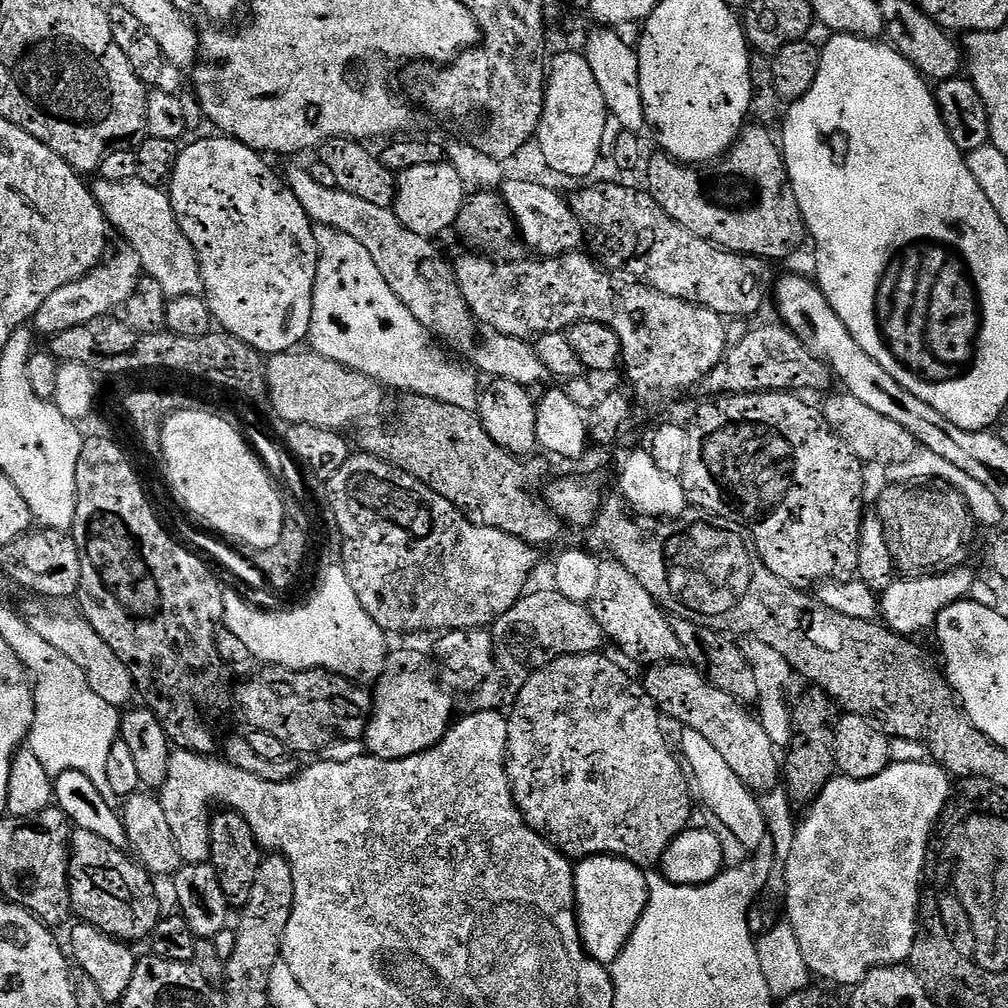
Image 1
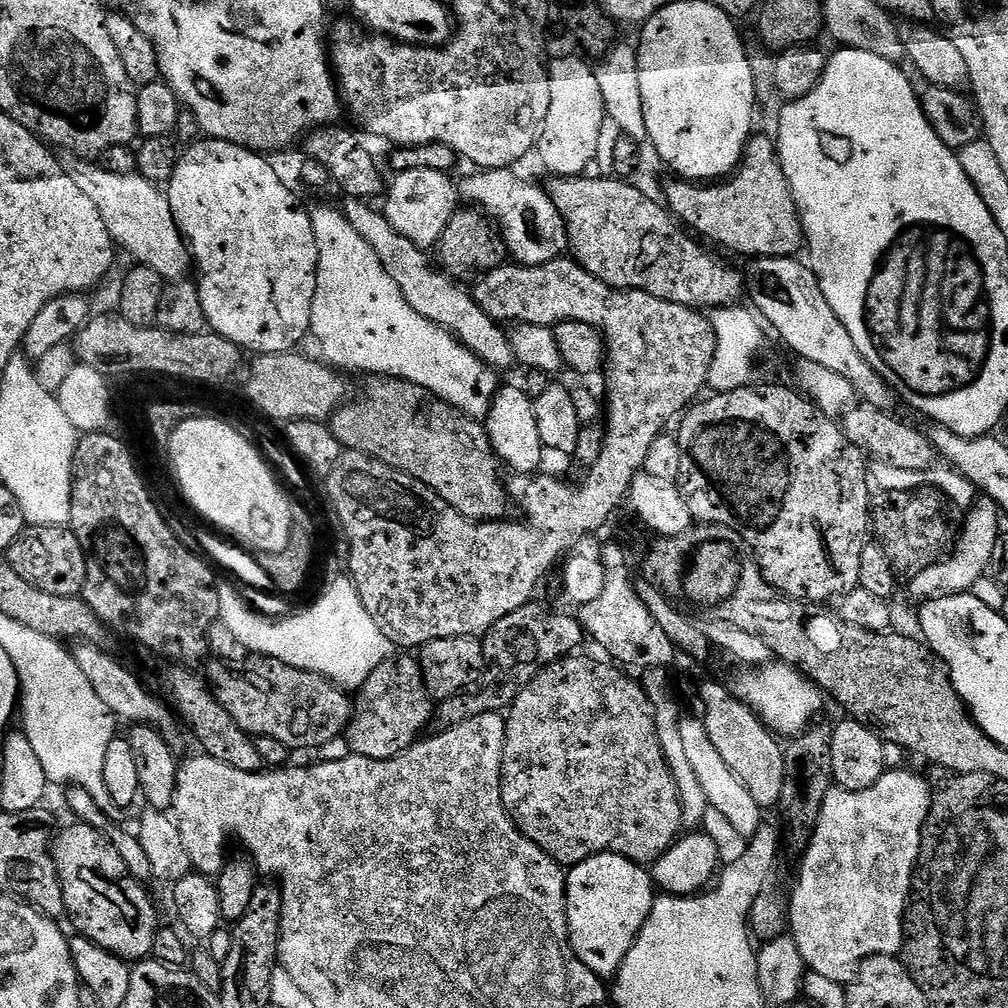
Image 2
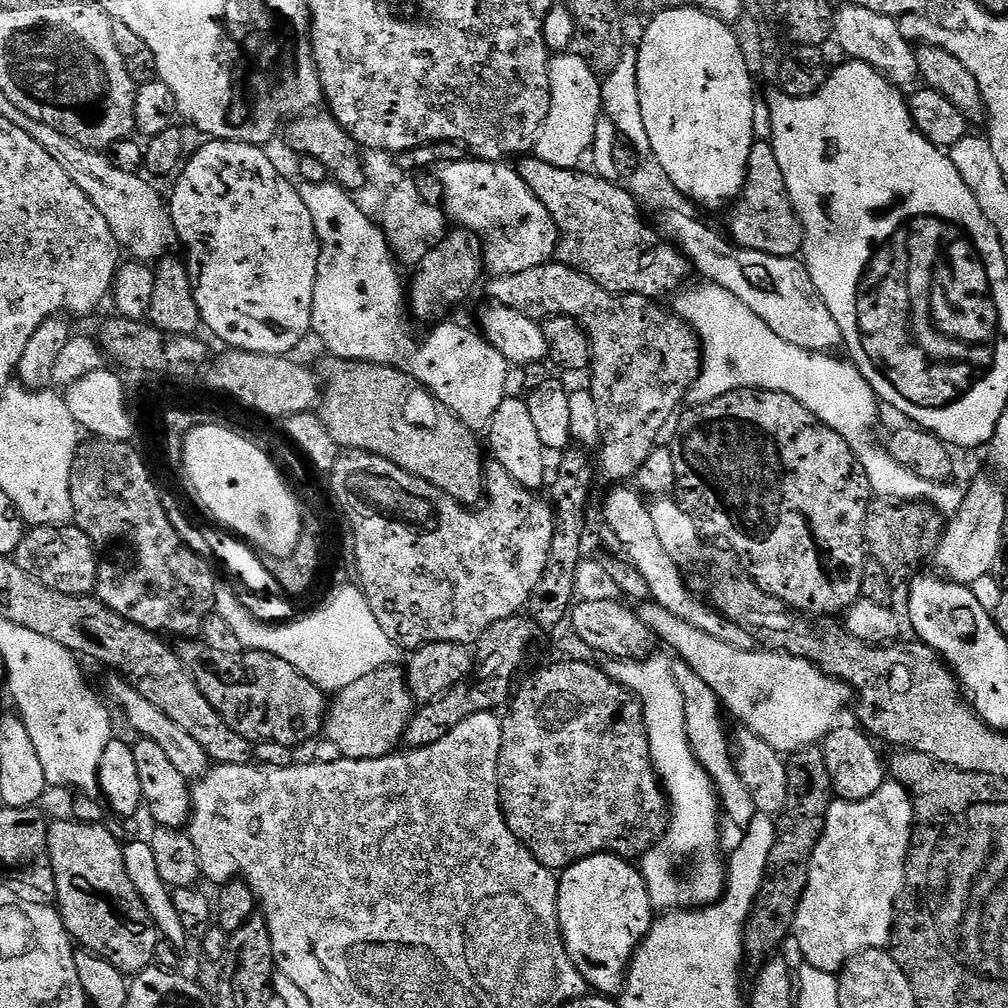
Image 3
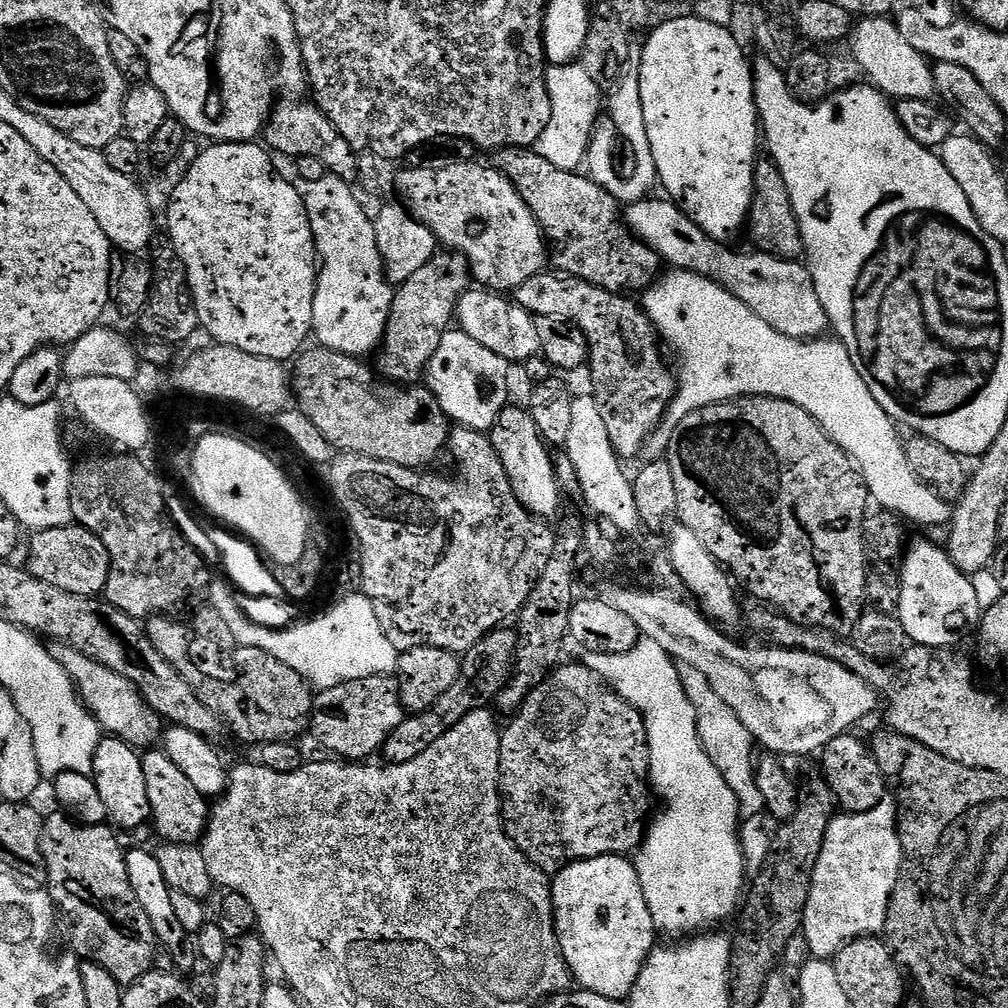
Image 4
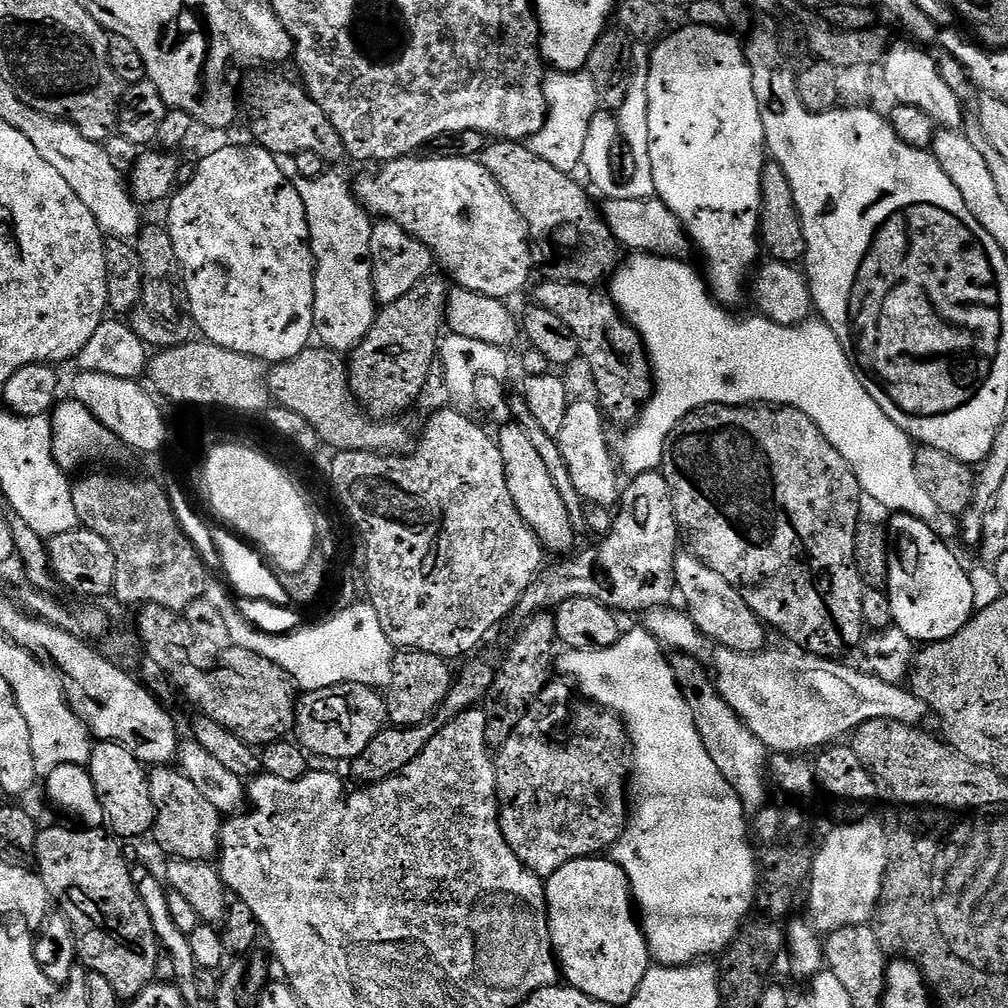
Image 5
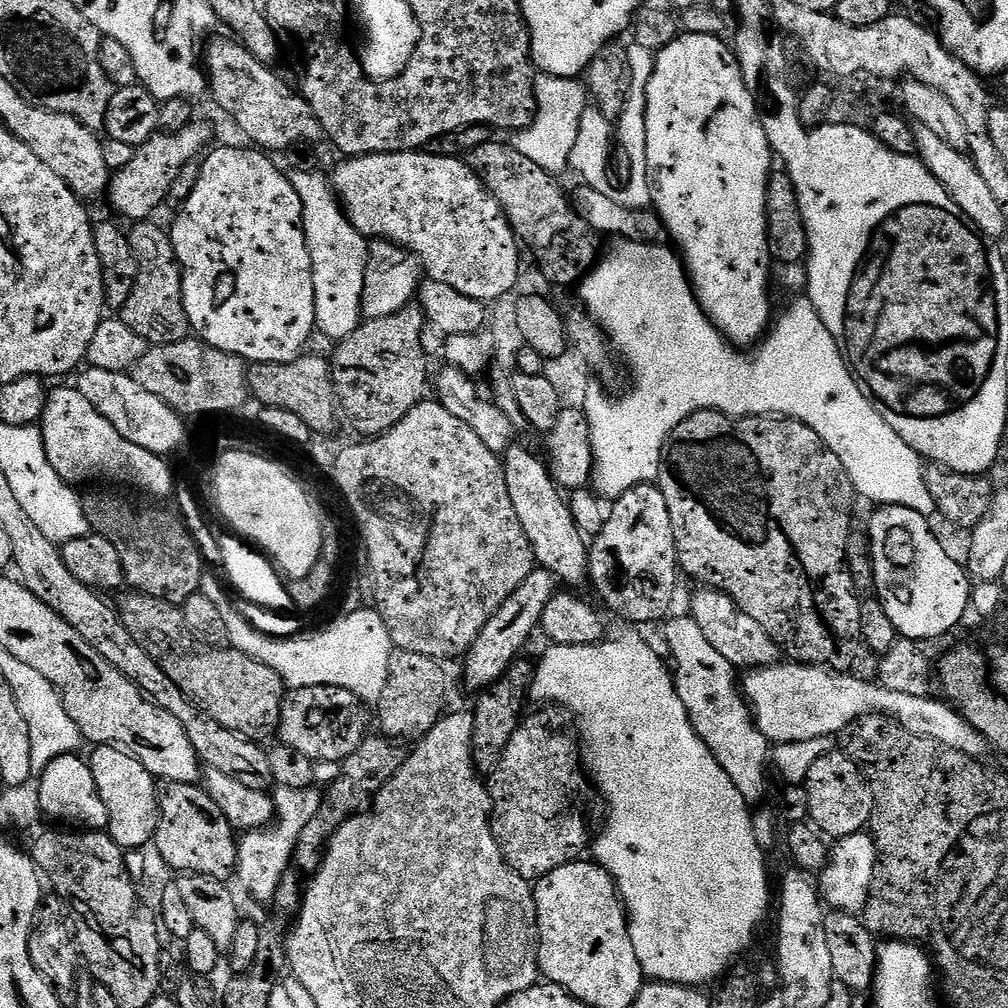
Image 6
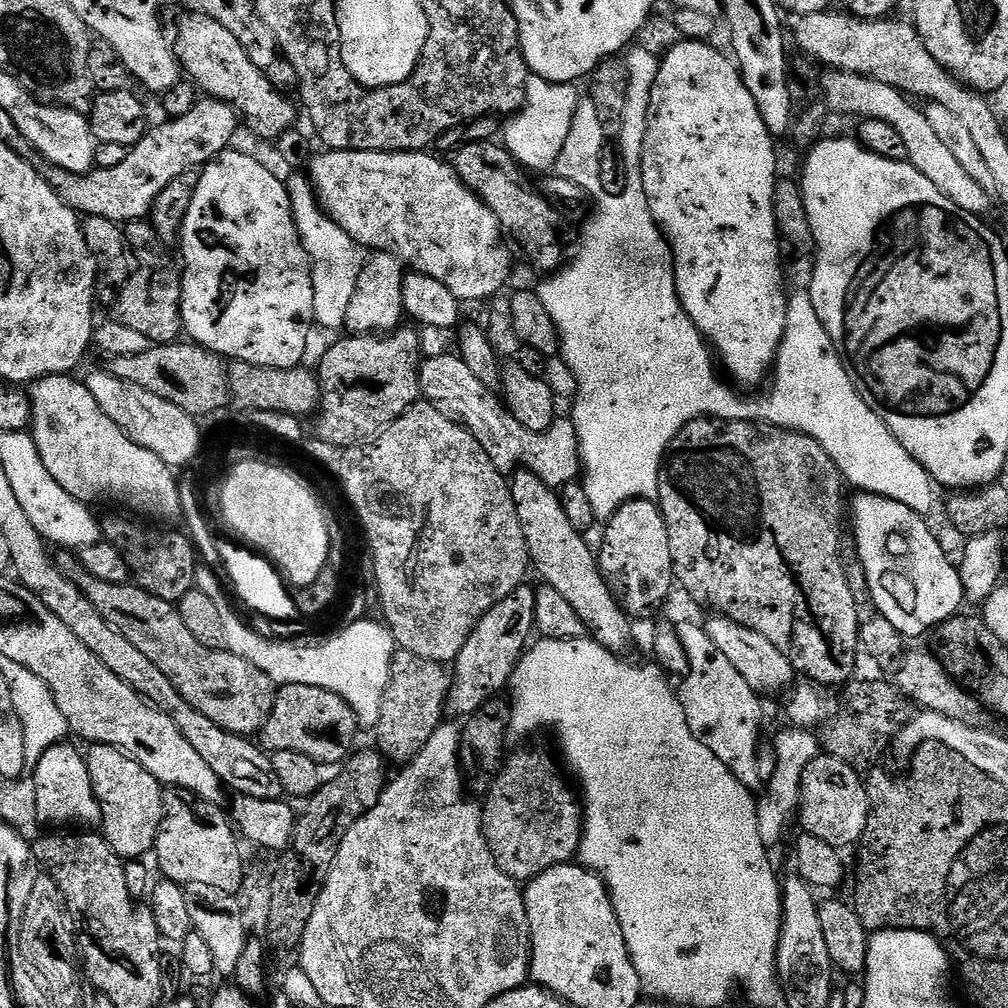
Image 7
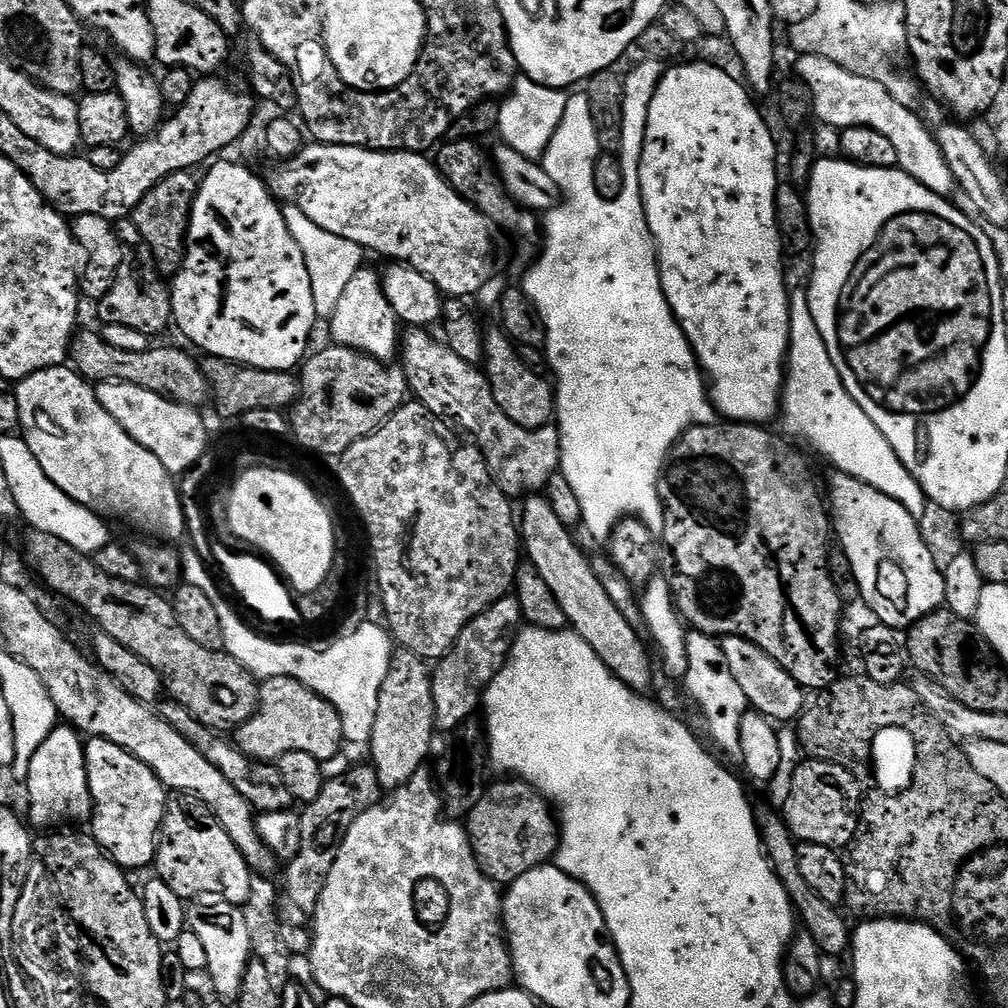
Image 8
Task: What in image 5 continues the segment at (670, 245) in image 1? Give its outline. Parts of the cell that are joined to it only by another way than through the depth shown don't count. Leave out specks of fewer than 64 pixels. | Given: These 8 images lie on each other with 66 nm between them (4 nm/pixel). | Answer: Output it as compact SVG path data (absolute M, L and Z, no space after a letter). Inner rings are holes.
M492 140L480 153L479 162L488 173L498 182L498 186L510 198L514 210L526 222L528 235L535 251L540 252L554 263L546 273L549 280L563 280L565 284L599 285L599 280L607 281L621 263L622 246L614 238L610 226L604 220L601 209L592 205L588 192L575 179L575 175L558 170L558 166L550 166L550 162L538 158L527 143L515 140Z

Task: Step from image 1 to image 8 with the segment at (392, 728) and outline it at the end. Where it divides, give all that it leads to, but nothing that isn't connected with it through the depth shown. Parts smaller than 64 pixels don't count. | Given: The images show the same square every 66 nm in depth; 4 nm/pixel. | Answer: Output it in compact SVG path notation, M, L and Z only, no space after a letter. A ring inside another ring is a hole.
M294 678L263 681L260 684L260 707L245 724L235 729L234 736L235 745L245 755L267 762L279 761L282 754L290 754L294 750L321 758L336 756L340 747L346 744L338 710Z

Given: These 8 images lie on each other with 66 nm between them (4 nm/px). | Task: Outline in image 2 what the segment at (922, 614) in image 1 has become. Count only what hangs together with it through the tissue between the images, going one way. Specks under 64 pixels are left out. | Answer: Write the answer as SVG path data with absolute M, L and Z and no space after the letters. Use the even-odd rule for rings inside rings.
M989 498L977 499L971 508L967 509L964 520L964 529L959 529L954 540L954 547L945 555L939 564L933 564L931 568L922 570L910 581L910 588L920 602L933 600L935 596L953 596L963 592L971 592L974 582L982 578L989 571L988 567L998 556L1001 547L1002 530L1000 519L1002 513L995 501Z

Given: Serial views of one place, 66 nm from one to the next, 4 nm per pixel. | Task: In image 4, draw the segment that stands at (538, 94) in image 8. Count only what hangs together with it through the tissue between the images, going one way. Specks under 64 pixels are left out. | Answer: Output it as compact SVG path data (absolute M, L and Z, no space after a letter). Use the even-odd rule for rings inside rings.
M580 62L551 65L545 71L544 81L550 94L550 126L542 130L542 138L538 138L534 150L546 162L558 166L558 170L577 171L587 161L588 144L596 131L596 119L602 114L602 89Z

